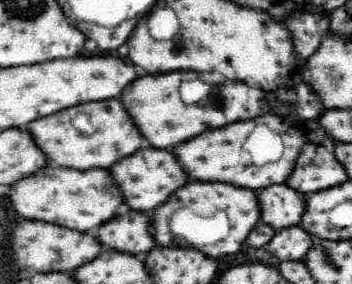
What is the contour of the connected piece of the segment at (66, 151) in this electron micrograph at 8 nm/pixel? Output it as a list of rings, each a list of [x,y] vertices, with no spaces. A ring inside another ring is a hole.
[[[117,100],[89,102],[89,104],[81,104],[81,106],[75,106],[75,108],[61,110],[57,114],[47,116],[47,118],[31,122],[27,126],[27,132],[33,136],[35,144],[41,149],[41,153],[45,153],[51,164],[63,166],[63,168],[73,168],[73,170],[109,168],[115,162],[119,162],[121,158],[125,158],[129,154],[135,154],[143,146],[143,138],[141,138],[137,126],[133,124],[129,114],[125,112],[121,102],[117,102]],[[77,112],[91,114],[91,122],[95,126],[97,134],[83,136],[75,130],[71,118]]]

